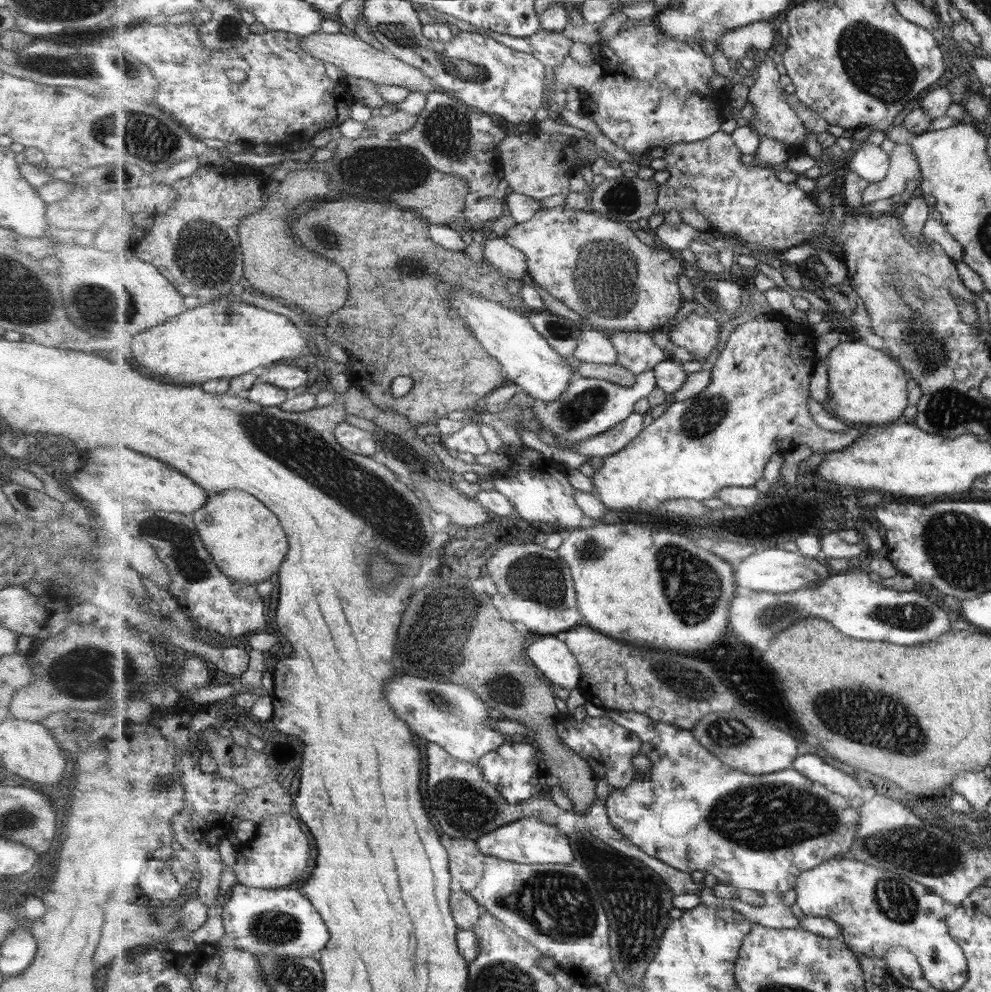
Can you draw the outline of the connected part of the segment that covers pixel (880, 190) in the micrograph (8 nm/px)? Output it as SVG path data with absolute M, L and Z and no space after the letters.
M896 144L890 155L890 173L885 180L870 183L864 194L866 209L871 202L887 200L905 190L907 182L923 180L920 161L911 144Z

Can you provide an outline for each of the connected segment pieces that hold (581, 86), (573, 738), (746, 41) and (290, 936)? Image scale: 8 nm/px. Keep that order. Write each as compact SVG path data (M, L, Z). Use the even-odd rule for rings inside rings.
M638 24L620 30L609 42L605 42L617 53L617 60L596 58L596 66L585 67L577 61L575 54L570 54L563 64L553 67L552 91L546 107L552 117L559 119L567 108L568 92L564 91L571 84L582 94L584 114L591 117L601 132L615 145L628 151L636 162L645 163L647 152L657 146L667 148L672 144L696 143L708 139L722 131L724 126L724 108L728 107L729 90L711 88L711 78L717 76L713 60L698 42L681 42L669 38L656 24Z
M569 713L559 714L555 718L556 727L560 733L562 741L584 757L592 765L593 774L596 780L606 780L610 787L610 792L615 789L628 787L634 780L636 771L633 769L633 758L640 754L642 740L628 728L617 724L606 714L600 717L586 715L582 721L577 721Z
M769 21L756 22L746 27L729 31L718 39L719 47L727 59L737 63L746 63L747 52L757 48L765 52L771 52L773 44L779 40L779 31L775 31Z
M235 884L223 903L227 942L255 956L275 953L281 956L319 956L331 940L321 913L301 890L253 888Z

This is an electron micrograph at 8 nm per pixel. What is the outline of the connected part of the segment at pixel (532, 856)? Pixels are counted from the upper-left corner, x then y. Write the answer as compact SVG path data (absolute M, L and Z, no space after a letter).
M529 816L523 820L517 820L513 824L507 824L497 831L482 837L477 844L482 853L487 856L500 857L520 864L573 864L576 863L575 851L570 839L565 832L555 828L551 824L545 824L535 816Z

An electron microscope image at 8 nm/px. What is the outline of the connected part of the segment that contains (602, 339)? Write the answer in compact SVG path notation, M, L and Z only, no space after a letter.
M585 326L573 357L578 362L617 364L619 353L611 343L611 333Z

